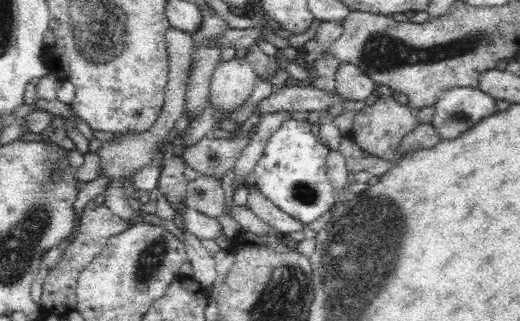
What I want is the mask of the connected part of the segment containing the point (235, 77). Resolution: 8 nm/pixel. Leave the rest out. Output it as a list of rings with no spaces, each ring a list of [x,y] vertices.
[[[244,58],[224,59],[210,78],[211,103],[235,111],[250,96],[257,78],[255,69]]]

